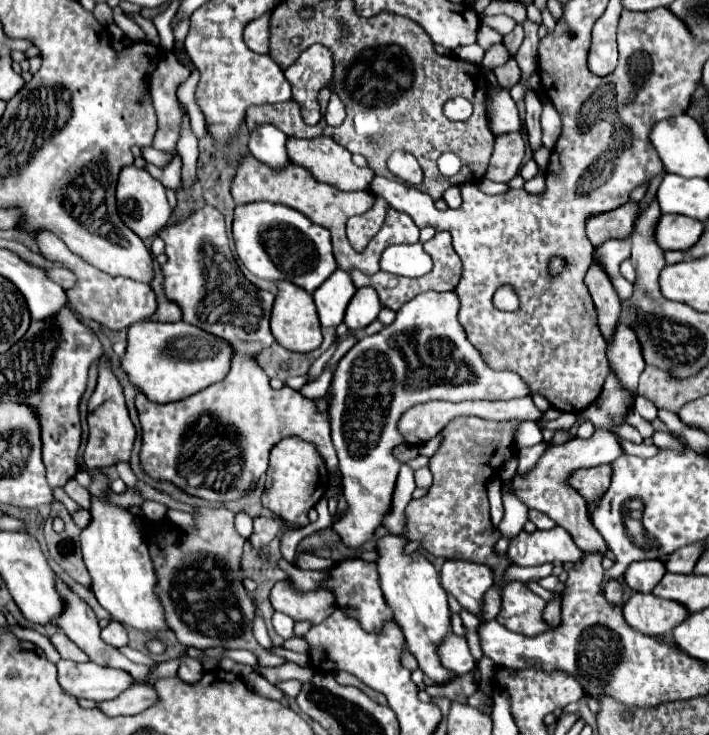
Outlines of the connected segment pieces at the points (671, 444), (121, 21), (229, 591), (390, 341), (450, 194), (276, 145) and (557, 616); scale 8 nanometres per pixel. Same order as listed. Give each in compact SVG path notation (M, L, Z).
M655 431L652 437L652 440L653 440L653 444L656 445L657 447L672 448L676 451L682 450L682 447L677 442L677 440L674 439L667 432Z
M113 7L113 19L115 19L115 23L123 29L123 33L125 33L131 41L135 41L135 43L137 43L137 41L145 41L145 31L143 31L137 23L133 23L131 19L127 19L119 7Z
M197 509L197 531L181 533L169 525L163 525L155 531L151 541L151 559L157 573L157 597L165 607L165 621L175 631L177 639L187 647L207 649L207 647L227 647L227 649L249 649L259 657L261 667L277 667L286 660L259 647L253 637L253 617L255 603L247 595L241 583L241 553L245 539L235 531L235 515L229 509Z
M427 291L417 295L413 301L405 303L397 311L397 319L383 327L375 335L361 337L345 357L335 365L331 387L329 387L329 421L331 421L331 439L339 457L339 469L343 475L343 491L349 503L347 513L335 523L335 533L343 539L345 545L357 549L369 541L375 529L381 525L383 517L391 507L391 495L395 489L395 479L401 463L393 457L393 447L403 443L401 433L397 431L399 417L413 407L429 399L513 399L529 395L529 387L521 381L517 373L511 371L493 371L481 361L477 349L467 341L463 327L457 321L459 297L455 291L437 293Z
M450 187L447 189L442 198L452 209L457 209L459 208L459 205L461 205L461 191L459 191L457 187Z
M261 125L259 129L251 131L249 149L257 161L269 165L271 169L283 169L289 163L287 155L287 135L281 133L273 125Z
M557 601L547 603L547 607L545 607L545 619L547 619L551 625L555 625L555 627L561 623L561 607L559 607Z

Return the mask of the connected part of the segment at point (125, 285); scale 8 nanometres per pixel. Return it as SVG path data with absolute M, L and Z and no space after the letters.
M43 231L43 233L37 233L35 235L35 241L41 249L41 255L49 261L59 261L63 263L67 269L71 269L75 275L77 275L77 285L73 289L67 291L67 297L71 299L71 305L77 313L81 313L83 317L89 317L89 319L95 319L99 321L103 327L109 327L109 329L123 329L123 327L131 327L133 323L149 317L155 309L157 309L157 301L155 301L155 293L151 291L151 287L148 284L135 281L133 279L127 279L127 277L113 277L113 275L107 275L103 271L99 271L97 267L85 263L81 257L73 255L65 243L61 243L59 237L55 237L53 233L49 231Z

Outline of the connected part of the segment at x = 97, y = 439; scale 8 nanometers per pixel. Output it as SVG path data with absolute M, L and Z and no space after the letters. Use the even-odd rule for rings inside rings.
M105 355L99 359L99 377L97 377L97 387L89 399L87 423L89 423L89 436L85 449L85 464L88 470L109 467L119 461L129 461L131 447L135 441L135 427L125 407L123 387L115 377L111 363ZM93 405L97 407L93 409Z

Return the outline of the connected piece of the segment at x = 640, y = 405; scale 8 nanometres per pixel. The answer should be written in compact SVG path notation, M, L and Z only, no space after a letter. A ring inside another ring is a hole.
M637 397L637 399L635 399L635 411L637 411L643 419L647 419L647 421L655 421L655 419L657 419L657 409L653 407L653 403L651 403L649 399Z

